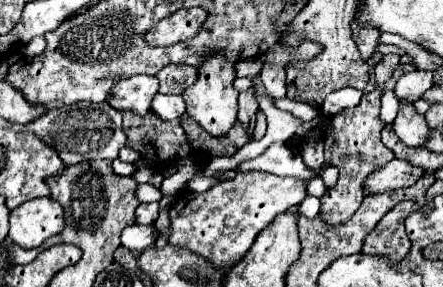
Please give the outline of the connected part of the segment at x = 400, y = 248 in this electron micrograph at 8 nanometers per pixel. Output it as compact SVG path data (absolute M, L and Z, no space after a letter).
M402 202L394 206L366 236L362 254L386 256L392 266L400 264L400 260L404 260L404 256L410 252L412 246L404 228L404 220L416 210L418 206L414 202Z

